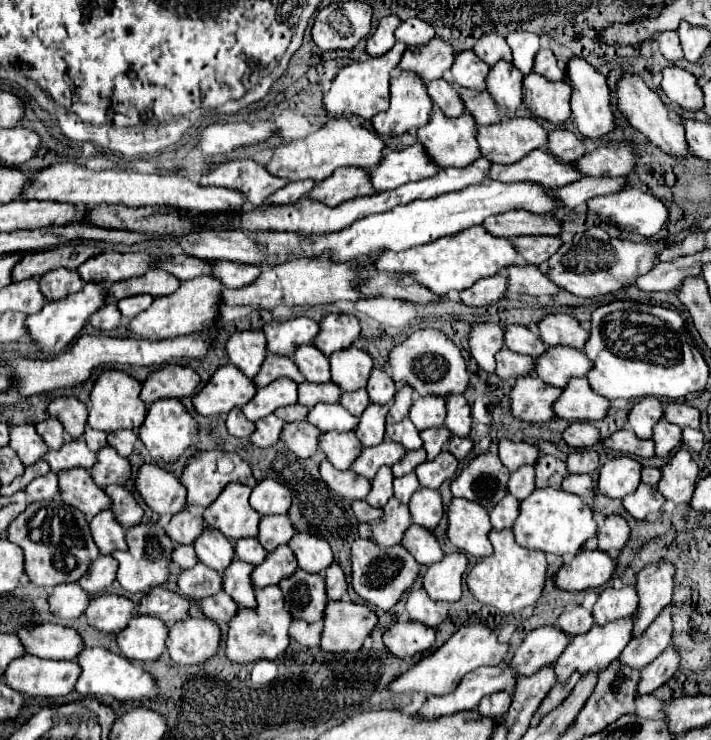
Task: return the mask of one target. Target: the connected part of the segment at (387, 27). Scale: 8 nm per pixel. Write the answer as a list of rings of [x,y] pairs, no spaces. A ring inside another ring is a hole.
[[[388,15],[386,19],[380,21],[376,33],[368,37],[366,51],[368,51],[370,57],[380,57],[380,55],[388,53],[394,47],[394,43],[396,43],[394,31],[396,31],[398,25],[400,25],[400,19],[396,15]]]

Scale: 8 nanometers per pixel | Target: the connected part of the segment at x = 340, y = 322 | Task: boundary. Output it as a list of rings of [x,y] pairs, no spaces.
[[[338,313],[326,315],[320,321],[320,327],[322,331],[318,333],[318,339],[314,341],[314,345],[326,357],[330,357],[336,351],[352,347],[352,343],[360,335],[360,323],[354,315],[338,315]]]

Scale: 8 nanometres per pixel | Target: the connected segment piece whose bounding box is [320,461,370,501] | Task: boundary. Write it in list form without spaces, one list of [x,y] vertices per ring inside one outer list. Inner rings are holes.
[[[322,461],[320,473],[322,473],[322,479],[328,483],[328,487],[346,499],[352,499],[352,501],[366,499],[366,495],[370,493],[370,481],[354,473],[352,469],[338,471],[332,467],[330,461]]]

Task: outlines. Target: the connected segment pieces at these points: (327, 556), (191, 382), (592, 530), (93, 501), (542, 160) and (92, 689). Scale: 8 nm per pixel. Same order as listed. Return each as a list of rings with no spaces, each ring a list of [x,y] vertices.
[[[296,533],[288,545],[298,559],[298,567],[308,573],[324,573],[334,563],[332,549],[326,539],[310,533]]]
[[[170,365],[154,371],[142,389],[142,401],[154,403],[160,399],[182,399],[196,391],[200,375],[192,367]]]
[[[548,487],[534,491],[530,499],[524,499],[520,503],[518,523],[514,523],[514,535],[520,547],[538,549],[560,557],[564,555],[574,557],[588,539],[598,535],[598,525],[594,521],[592,509],[578,495],[570,495],[566,491],[554,491]]]
[[[86,469],[62,471],[58,473],[58,477],[62,483],[62,501],[70,503],[72,507],[78,507],[84,515],[88,515],[88,519],[92,519],[100,511],[110,509],[110,497],[94,483]]]
[[[536,149],[518,163],[512,165],[490,165],[488,179],[502,181],[502,183],[516,183],[516,181],[532,181],[540,183],[546,189],[564,187],[578,179],[578,171],[570,167],[570,163],[556,163],[556,159],[544,151]]]
[[[86,649],[82,651],[82,655],[78,655],[78,663],[82,667],[82,675],[76,683],[76,691],[84,697],[104,697],[110,695],[116,701],[144,701],[144,699],[158,699],[158,687],[156,681],[152,679],[152,675],[142,667],[142,665],[134,665],[128,659],[108,651],[108,649]]]

